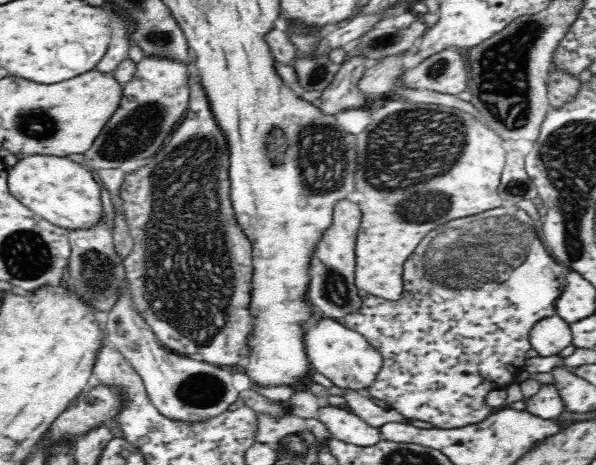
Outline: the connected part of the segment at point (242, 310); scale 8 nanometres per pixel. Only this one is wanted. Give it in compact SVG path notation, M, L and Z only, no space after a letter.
M192 75L191 97L189 99L188 111L184 115L183 121L174 129L174 133L169 140L159 149L159 153L154 155L151 162L139 168L134 174L126 174L125 182L122 186L123 210L127 216L127 225L134 239L133 251L125 259L122 265L126 270L126 278L131 291L131 297L135 302L137 313L141 314L147 326L156 335L159 343L169 351L180 355L201 355L204 362L214 365L235 365L240 359L245 359L247 355L246 337L250 334L251 326L255 320L250 314L251 297L251 278L252 268L252 249L250 240L243 233L237 223L230 200L230 182L229 182L229 160L226 146L226 139L215 124L215 117L211 114L209 102L205 92L201 88L201 83L197 75Z

